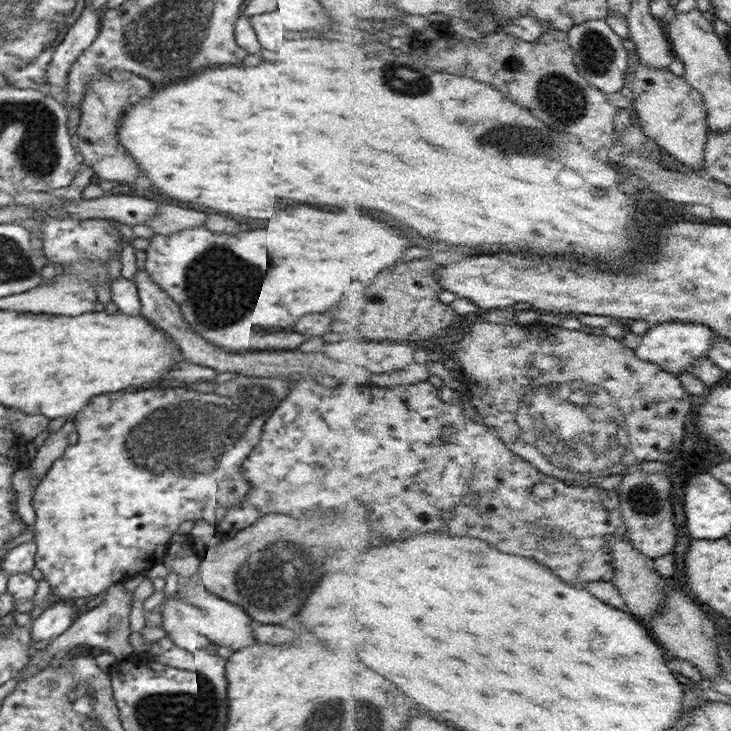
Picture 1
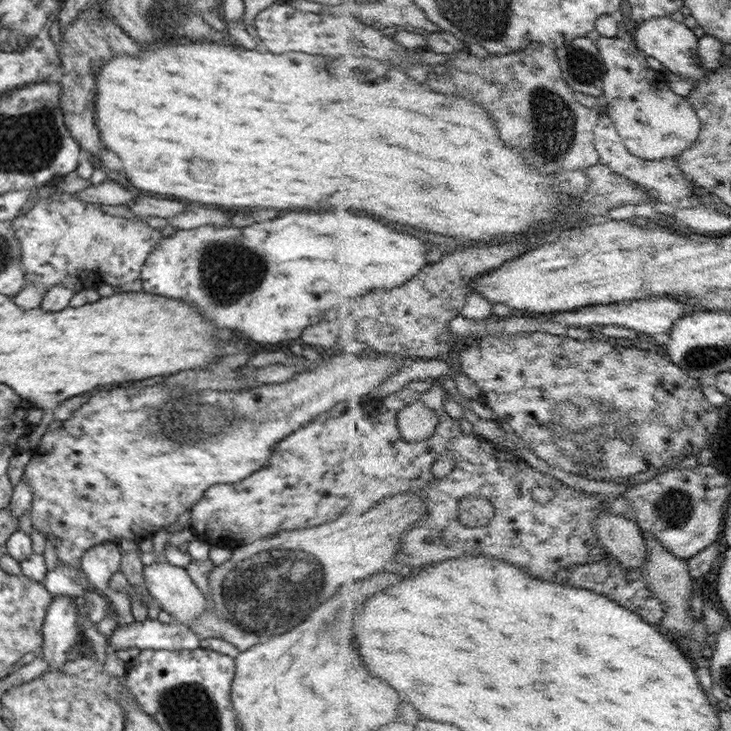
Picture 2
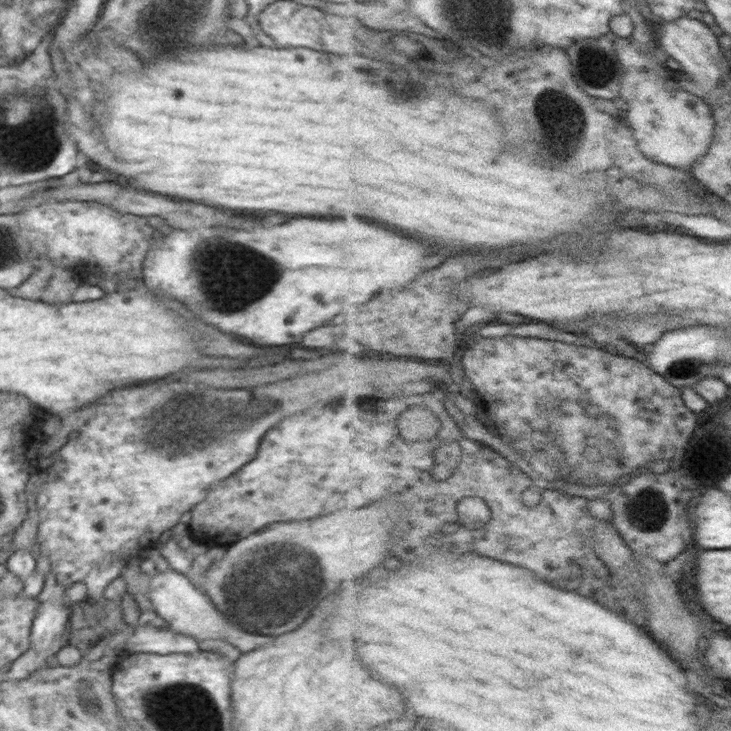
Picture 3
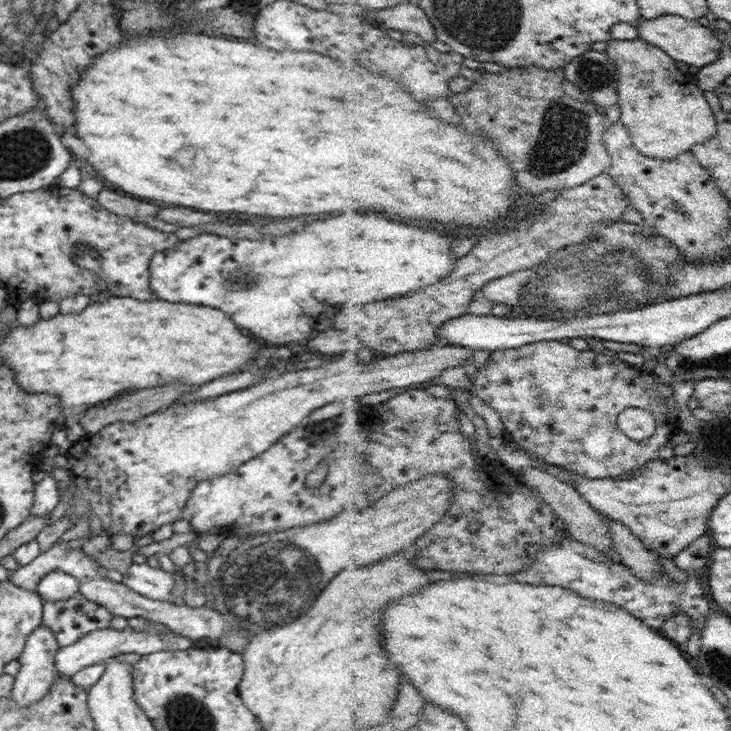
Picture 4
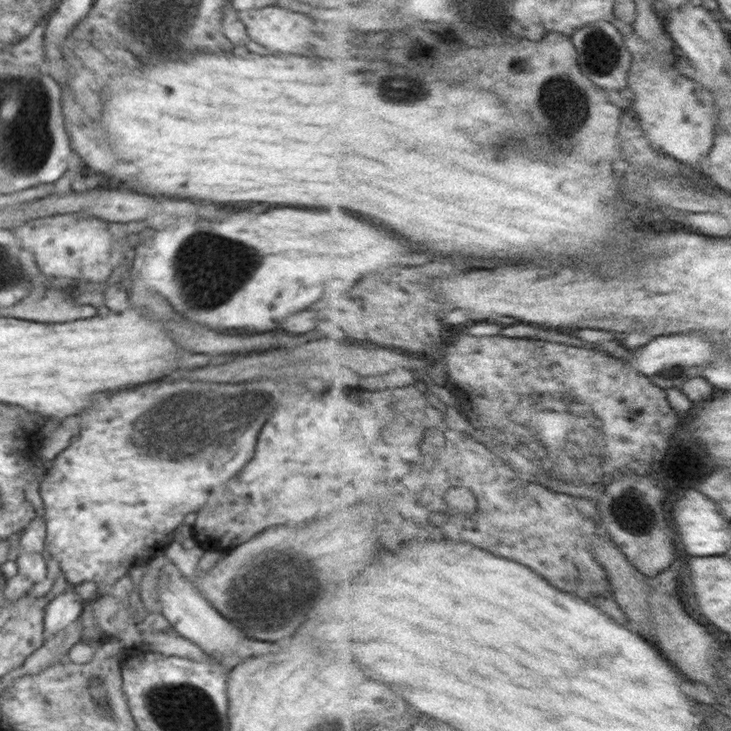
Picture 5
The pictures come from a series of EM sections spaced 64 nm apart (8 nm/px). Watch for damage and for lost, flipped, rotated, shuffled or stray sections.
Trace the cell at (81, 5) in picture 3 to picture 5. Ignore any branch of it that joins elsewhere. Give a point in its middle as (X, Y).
(79, 1)

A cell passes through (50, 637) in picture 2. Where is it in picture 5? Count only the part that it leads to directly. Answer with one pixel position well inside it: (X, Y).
(65, 609)

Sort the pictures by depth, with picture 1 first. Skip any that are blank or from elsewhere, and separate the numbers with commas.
1, 5, 3, 2, 4

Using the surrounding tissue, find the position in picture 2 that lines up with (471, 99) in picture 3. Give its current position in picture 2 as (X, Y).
(469, 91)

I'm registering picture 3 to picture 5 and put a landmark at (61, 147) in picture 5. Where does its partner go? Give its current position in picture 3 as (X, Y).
(69, 148)

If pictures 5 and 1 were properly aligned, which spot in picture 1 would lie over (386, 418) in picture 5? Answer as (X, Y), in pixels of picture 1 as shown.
(400, 414)

